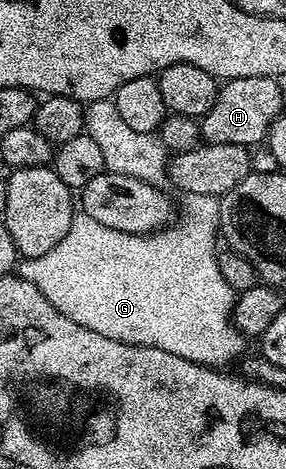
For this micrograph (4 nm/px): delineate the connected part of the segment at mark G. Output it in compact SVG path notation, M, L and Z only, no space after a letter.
M189 195L186 200L185 212L182 213L181 220L177 219L172 225L156 230L152 234L132 235L129 232L119 232L117 229L101 225L94 218L85 214L74 214L67 237L63 237L63 241L59 241L59 245L55 245L55 249L43 253L43 257L22 258L19 263L19 274L22 279L31 281L31 285L35 285L35 289L39 289L39 293L43 293L43 297L47 297L47 301L51 301L51 305L55 305L55 309L59 309L59 313L71 317L71 321L75 321L75 325L83 325L83 329L91 329L91 333L103 333L103 337L111 337L111 341L123 341L127 345L164 349L167 353L175 353L175 357L187 357L187 361L195 361L204 367L224 368L229 365L225 363L231 362L233 358L236 360L242 354L240 351L244 349L247 339L237 330L232 320L235 293L231 289L231 285L227 285L227 281L223 281L223 273L219 273L219 261L217 260L219 254L219 246L217 247L217 239L219 243L219 203L211 195Z

